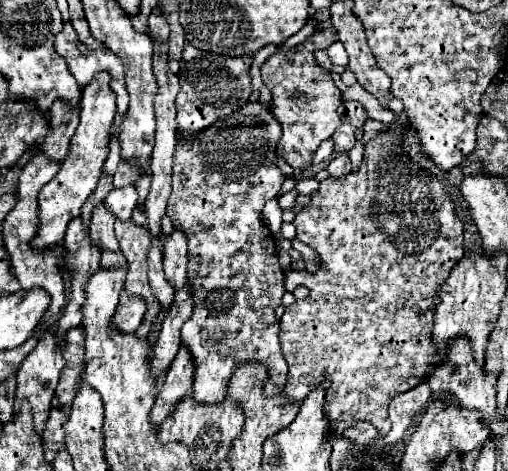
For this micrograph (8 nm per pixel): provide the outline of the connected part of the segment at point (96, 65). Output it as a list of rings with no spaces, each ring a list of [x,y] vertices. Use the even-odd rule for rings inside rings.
[[[66,22],[62,32],[56,34],[56,52],[60,52],[60,56],[64,56],[72,76],[76,76],[80,86],[89,84],[98,72],[108,70],[112,74],[110,86],[118,98],[118,114],[120,116],[126,114],[126,94],[122,94],[124,68],[122,68],[122,60],[112,50],[108,50],[108,48],[102,48],[102,50],[84,48],[84,44],[78,40],[72,24]]]

